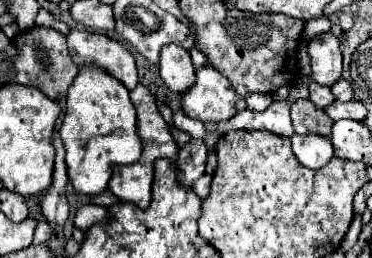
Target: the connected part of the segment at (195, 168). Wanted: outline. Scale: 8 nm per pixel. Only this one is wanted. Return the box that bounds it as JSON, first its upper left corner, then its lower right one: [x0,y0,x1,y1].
[177,140,207,188]

